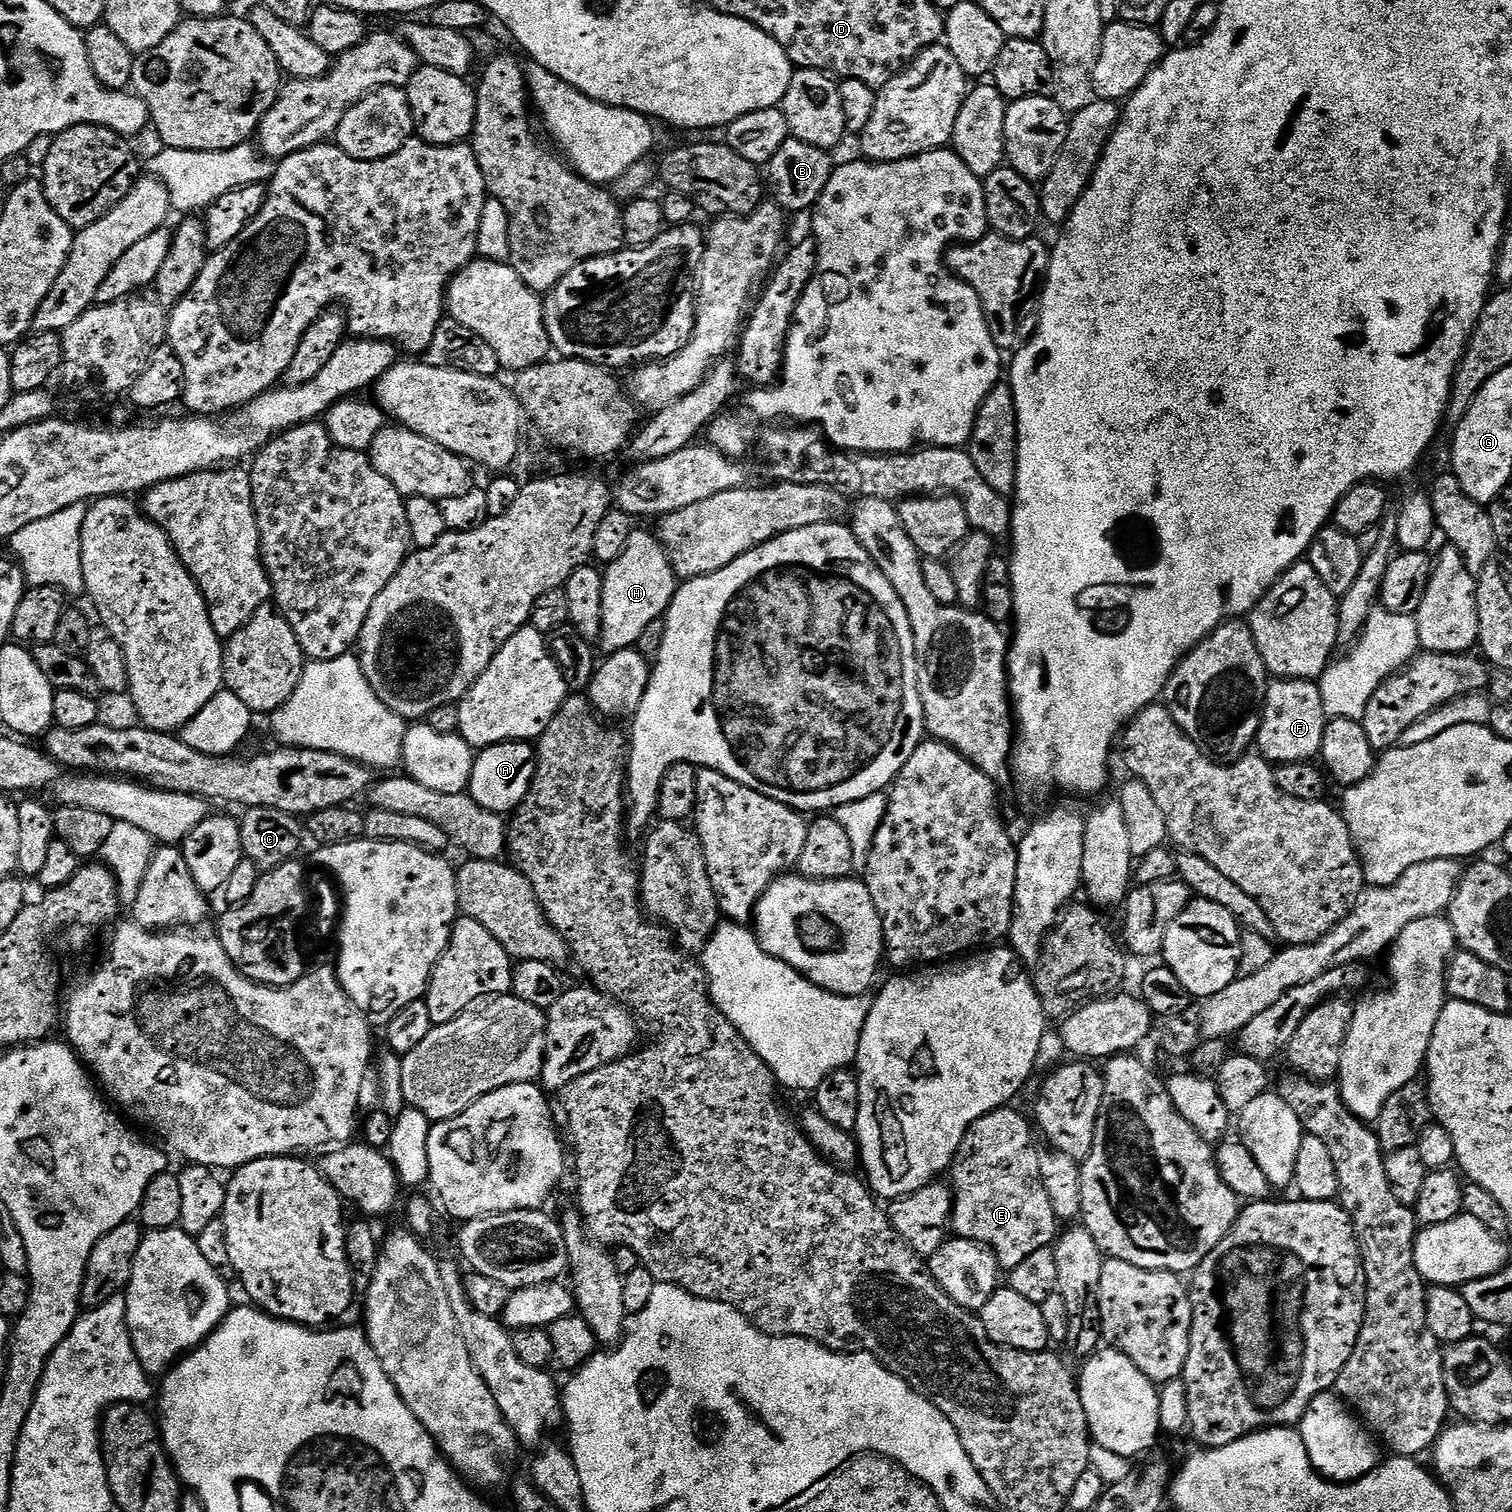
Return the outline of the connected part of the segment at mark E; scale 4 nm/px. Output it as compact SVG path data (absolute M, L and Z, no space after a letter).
M1012 1106L999 1108L971 1124L950 1169L953 1194L951 1231L956 1231L953 1233L959 1239L973 1240L974 1243L989 1248L996 1256L996 1263L1004 1270L1018 1266L1023 1260L1030 1258L1034 1250L1049 1247L1058 1236L1054 1206L1050 1206L1050 1194L1046 1194L1046 1186L1040 1173L1040 1152L1032 1145L1033 1125L1030 1120L1028 1125L1027 1118L1014 1109Z

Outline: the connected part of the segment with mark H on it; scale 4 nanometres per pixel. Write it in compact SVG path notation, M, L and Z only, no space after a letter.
M633 530L626 550L613 564L602 572L604 590L601 596L601 630L598 639L604 643L605 653L622 651L639 645L642 630L650 622L661 619L667 613L676 596L678 577L668 560L668 551L660 542L659 535Z

